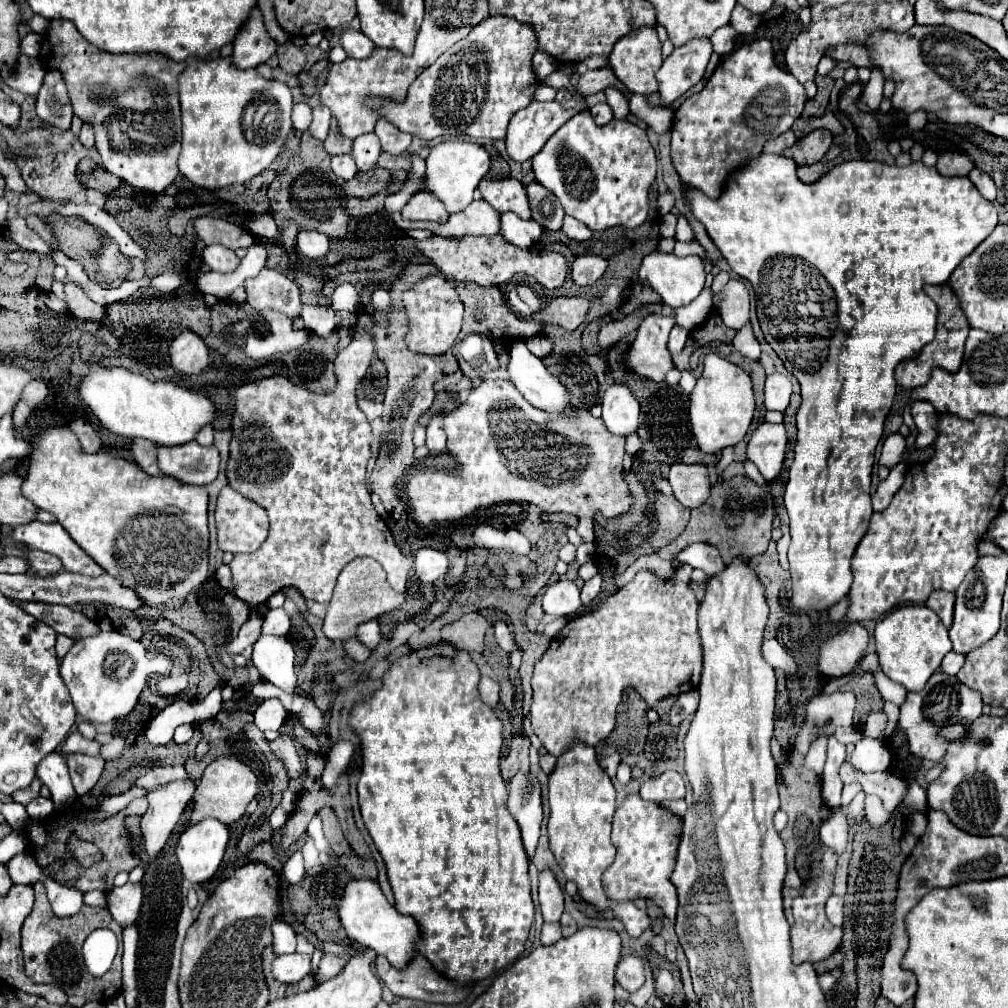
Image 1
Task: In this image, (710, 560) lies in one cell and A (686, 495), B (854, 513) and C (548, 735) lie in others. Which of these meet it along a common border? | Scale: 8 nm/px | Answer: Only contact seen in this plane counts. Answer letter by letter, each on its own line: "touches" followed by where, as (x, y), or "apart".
A: apart
B: apart
C: touches (684, 563)

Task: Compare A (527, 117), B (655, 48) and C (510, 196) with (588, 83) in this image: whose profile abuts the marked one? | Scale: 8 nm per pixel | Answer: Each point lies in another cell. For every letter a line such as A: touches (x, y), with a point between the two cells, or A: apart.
A: apart
B: touches (619, 79)
C: apart

